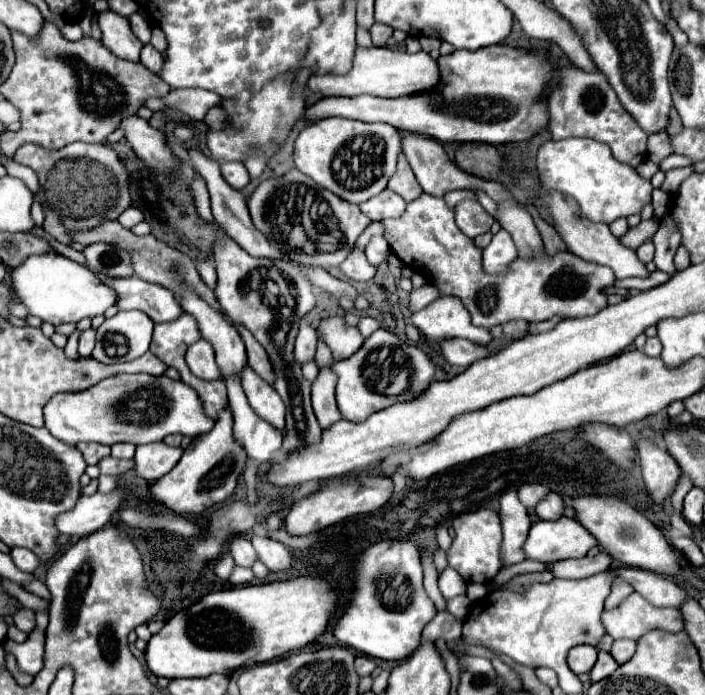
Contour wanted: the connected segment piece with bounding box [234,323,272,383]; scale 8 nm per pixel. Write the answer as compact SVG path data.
M236 325L236 331L240 333L244 345L246 345L246 353L248 353L248 363L252 365L252 369L268 383L272 383L272 365L262 349L262 345L252 337L252 333L248 333L248 329L244 329L244 325Z

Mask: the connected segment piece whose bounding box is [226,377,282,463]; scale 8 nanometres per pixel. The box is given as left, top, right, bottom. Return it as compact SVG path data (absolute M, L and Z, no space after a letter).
M238 377L226 379L226 387L234 417L234 439L242 445L250 459L256 459L260 463L272 461L274 453L282 447L282 431L262 417L256 417L256 413L248 405Z

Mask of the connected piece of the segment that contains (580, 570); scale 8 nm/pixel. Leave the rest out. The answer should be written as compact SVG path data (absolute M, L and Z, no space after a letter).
M598 553L598 555L586 555L582 559L568 559L568 561L558 561L556 565L548 565L548 569L554 573L554 577L564 577L564 579L584 579L590 575L596 575L600 571L610 569L610 555Z

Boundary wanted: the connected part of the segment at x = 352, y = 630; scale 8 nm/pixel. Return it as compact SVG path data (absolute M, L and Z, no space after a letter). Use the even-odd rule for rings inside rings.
M376 541L362 549L356 559L352 561L352 589L350 589L350 603L346 605L344 613L332 625L332 635L340 641L340 645L348 645L364 655L388 661L402 661L416 651L420 645L420 631L424 625L436 615L432 601L428 599L422 587L422 567L420 555L414 541Z

